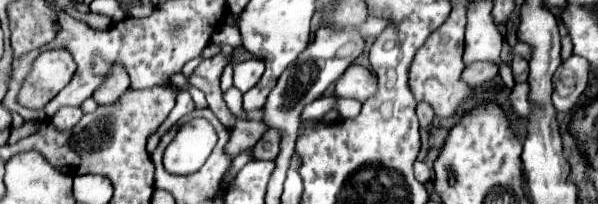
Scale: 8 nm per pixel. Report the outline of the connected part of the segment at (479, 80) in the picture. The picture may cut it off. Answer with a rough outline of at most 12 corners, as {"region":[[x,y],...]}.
{"region":[[470,64],[464,80],[472,88],[498,76],[496,64]]}

